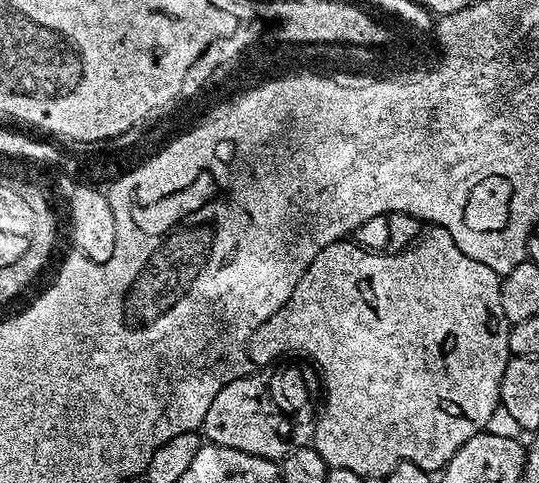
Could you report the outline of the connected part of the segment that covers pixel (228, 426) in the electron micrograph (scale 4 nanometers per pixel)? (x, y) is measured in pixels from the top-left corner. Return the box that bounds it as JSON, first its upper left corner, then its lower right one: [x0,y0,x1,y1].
[201,370,317,461]

